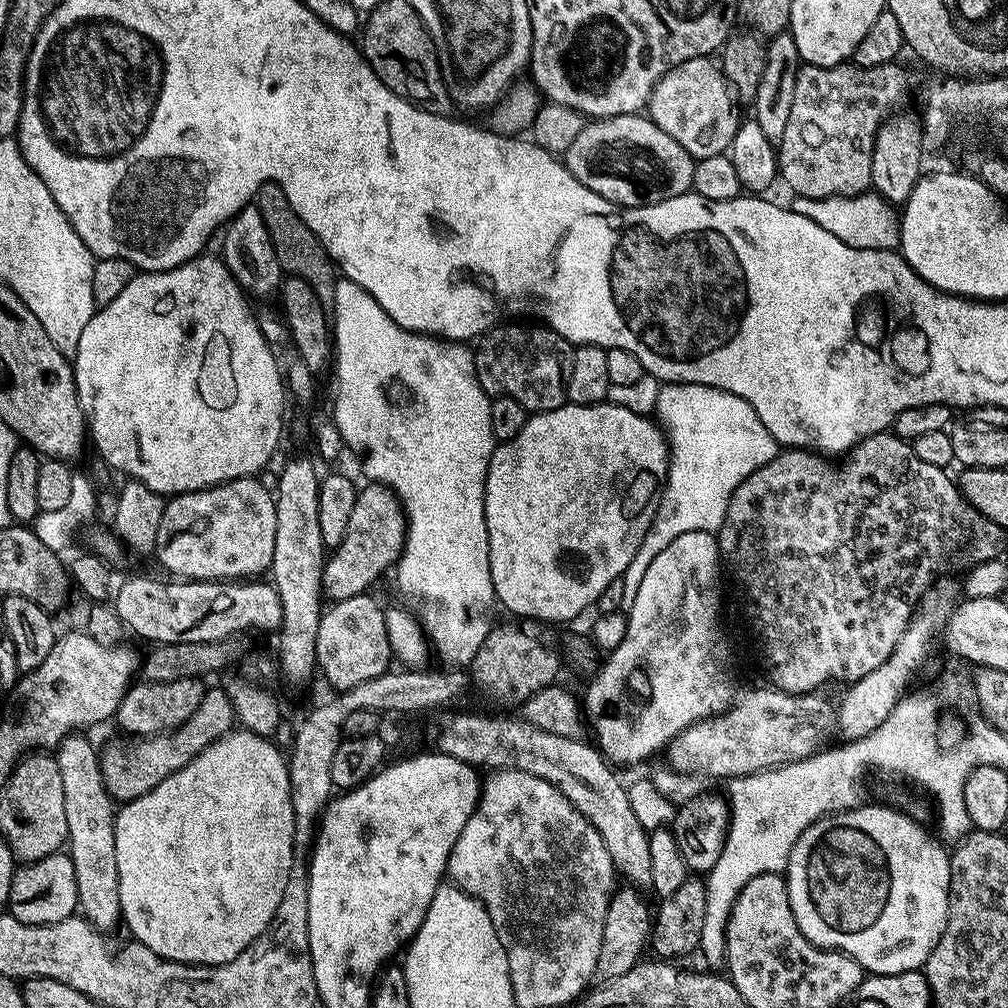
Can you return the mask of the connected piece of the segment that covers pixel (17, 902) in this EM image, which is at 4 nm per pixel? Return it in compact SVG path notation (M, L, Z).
M63 851L17 867L12 876L7 911L23 924L53 924L70 918L77 911L78 886L74 882L74 862Z

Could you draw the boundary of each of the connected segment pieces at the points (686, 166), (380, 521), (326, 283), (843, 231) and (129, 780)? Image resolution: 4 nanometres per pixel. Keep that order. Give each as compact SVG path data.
M633 114L630 116L611 116L605 120L593 119L585 123L584 129L570 142L567 152L562 159L567 164L570 174L582 182L594 194L606 198L612 204L619 204L622 208L641 208L647 204L666 202L666 198L680 196L692 188L692 179L696 169L696 161L666 130L662 130L649 120L647 115Z
M368 482L365 485L357 491L340 545L331 549L324 562L322 592L332 602L365 595L371 589L368 587L395 565L404 548L406 517L400 499L382 484Z
M269 182L256 191L254 204L260 209L262 222L266 222L266 230L270 234L270 242L274 246L274 254L281 269L288 276L302 278L302 282L306 282L306 286L310 286L310 290L314 290L316 296L330 298L336 289L337 269L328 251L322 247L319 238L310 230L310 226L306 226L306 222L298 218L298 214L290 206L287 194L278 185Z
M871 190L857 196L831 196L830 198L806 198L796 196L791 201L792 211L818 222L822 230L830 230L834 238L842 238L846 246L878 250L879 248L899 249L900 216L897 209Z
M209 687L202 702L188 720L182 722L171 732L149 735L147 738L120 738L108 744L99 753L100 774L108 795L116 802L127 802L154 790L170 774L189 763L202 750L222 736L233 731L236 720L231 698L223 687Z

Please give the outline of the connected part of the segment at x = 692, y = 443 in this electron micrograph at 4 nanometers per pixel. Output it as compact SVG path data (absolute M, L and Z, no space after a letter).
M665 383L664 388L656 396L656 412L659 423L662 425L670 455L668 457L668 479L662 485L660 502L656 506L656 513L638 546L634 550L634 558L630 558L630 566L626 566L623 576L618 581L621 592L620 608L627 610L634 602L634 594L642 582L642 574L646 574L646 566L674 542L682 534L691 532L710 532L719 533L722 522L724 521L724 511L728 508L730 498L734 494L737 483L745 480L754 470L766 466L776 457L778 445L776 439L762 426L758 414L742 398L730 394L726 390L718 390L710 386L701 384L669 384Z

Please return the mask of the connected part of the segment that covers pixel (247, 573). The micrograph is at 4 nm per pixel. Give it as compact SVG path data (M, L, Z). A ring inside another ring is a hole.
M243 476L240 480L227 480L213 488L197 492L184 492L165 503L164 513L158 522L154 557L165 568L165 573L188 582L214 580L236 582L241 578L256 578L259 572L267 573L274 558L274 530L276 529L276 501L273 493L259 484L259 479Z

